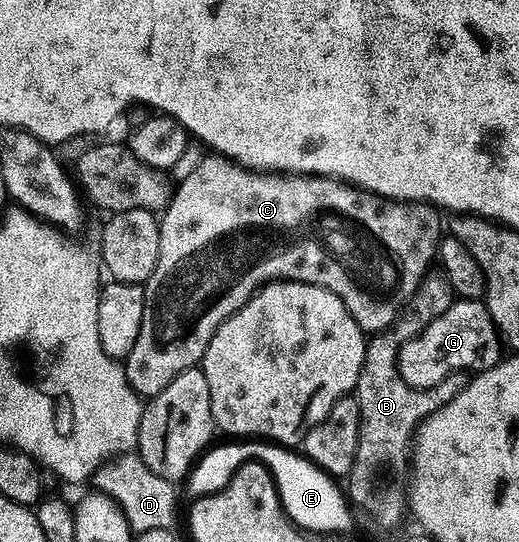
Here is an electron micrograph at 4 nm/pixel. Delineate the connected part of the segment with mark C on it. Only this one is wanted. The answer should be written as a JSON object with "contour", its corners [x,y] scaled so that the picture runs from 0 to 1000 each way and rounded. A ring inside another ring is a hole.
{"contour":[[[426,288],[403,290],[393,293],[391,299],[378,301],[374,314],[362,315],[353,325],[351,338],[345,343],[341,338],[333,345],[328,371],[322,373],[320,386],[310,389],[308,395],[304,413],[308,421],[308,472],[301,480],[301,494],[293,502],[293,509],[277,522],[277,533],[281,537],[283,566],[297,568],[297,565],[306,563],[304,572],[312,579],[297,581],[297,576],[283,576],[270,598],[268,633],[262,640],[264,649],[250,653],[239,662],[245,701],[258,714],[258,721],[281,738],[308,725],[349,683],[380,677],[387,670],[393,649],[401,642],[401,635],[408,627],[408,620],[422,598],[443,579],[455,577],[489,544],[491,535],[499,528],[509,528],[516,520],[557,517],[561,520],[592,520],[603,528],[620,528],[632,539],[655,546],[663,568],[671,568],[678,590],[686,590],[686,598],[699,613],[734,613],[753,607],[759,592],[767,589],[767,581],[776,577],[778,566],[796,552],[815,513],[823,511],[827,498],[821,496],[827,494],[829,482],[832,485],[838,482],[844,450],[855,432],[855,410],[844,404],[848,400],[846,389],[819,373],[761,373],[736,363],[734,358],[717,358],[711,351],[653,336],[647,328],[622,328],[595,321],[491,317]],[[374,513],[397,513],[391,517],[382,542],[374,537]],[[287,646],[297,651],[291,661],[281,655]],[[287,668],[299,675],[297,690],[289,690],[287,679],[281,677]]]}

